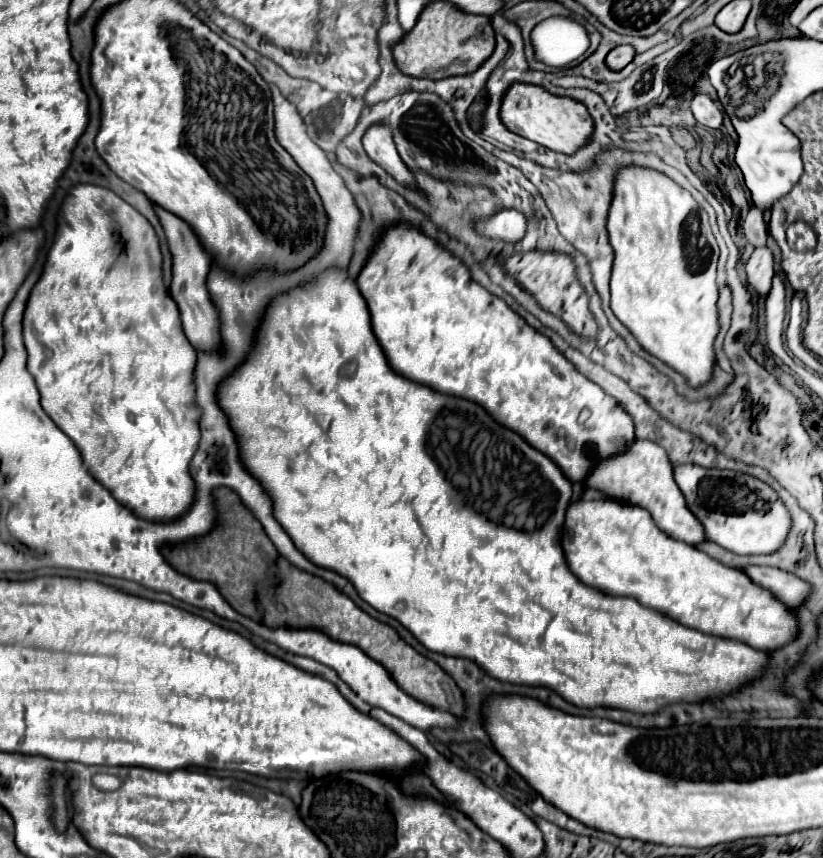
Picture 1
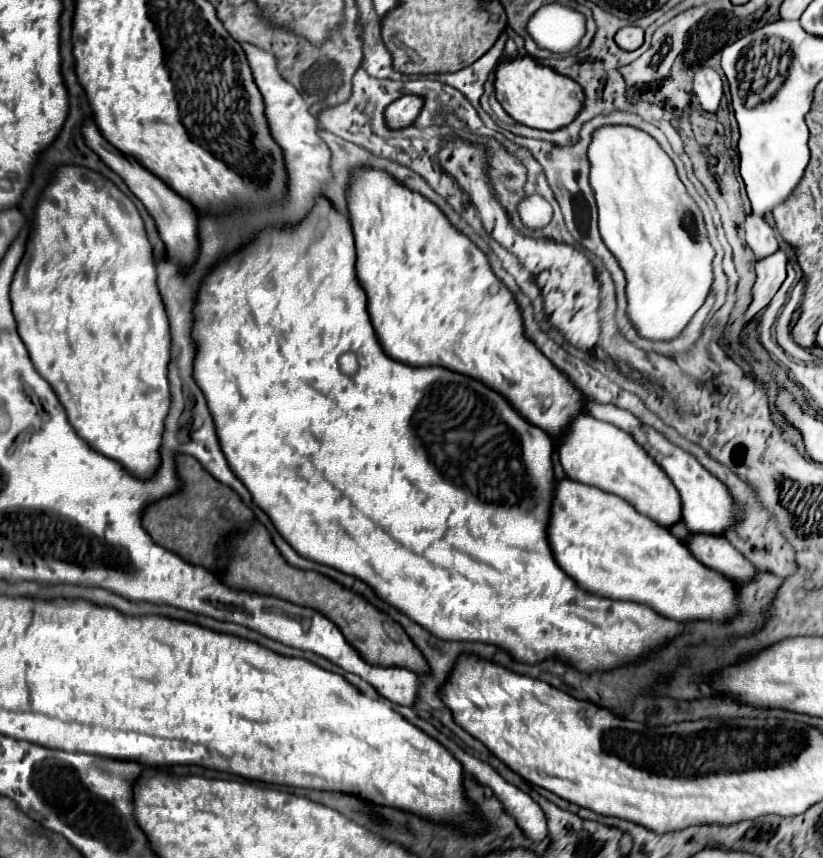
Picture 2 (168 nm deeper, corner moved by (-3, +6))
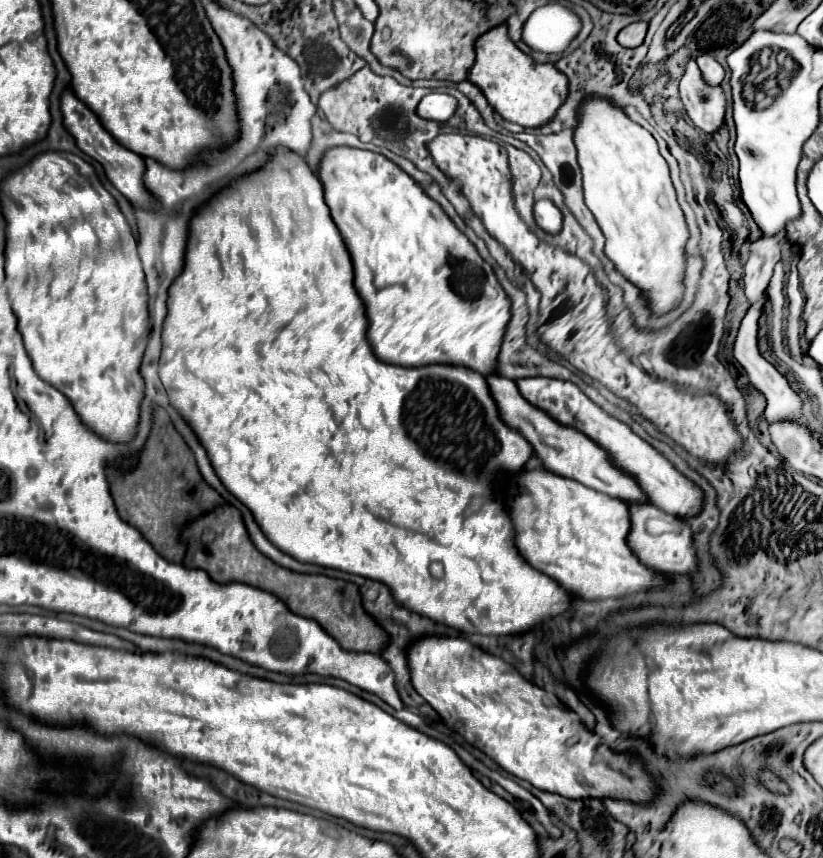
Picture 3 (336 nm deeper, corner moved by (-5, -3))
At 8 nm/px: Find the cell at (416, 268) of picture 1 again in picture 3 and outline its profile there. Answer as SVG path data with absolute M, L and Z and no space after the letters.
M334 148L334 150L326 152L322 162L324 164L320 166L320 180L324 186L324 198L326 198L326 204L332 212L334 222L338 224L340 234L344 236L348 252L352 256L354 286L366 304L368 340L370 340L374 354L386 364L406 366L406 368L418 368L418 366L428 366L428 364L450 364L450 366L464 366L464 368L474 370L482 376L490 376L490 372L498 374L498 356L500 356L502 340L506 334L506 324L510 322L510 316L512 316L510 314L510 298L506 296L506 292L498 284L492 266L480 258L474 244L454 226L454 222L444 214L440 204L430 200L430 196L426 196L422 192L422 188L406 172L402 172L396 164L386 160L382 154L374 154L368 150L356 150L356 148Z

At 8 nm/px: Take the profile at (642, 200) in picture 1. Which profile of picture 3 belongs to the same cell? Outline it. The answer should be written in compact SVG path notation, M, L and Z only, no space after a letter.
M588 98L586 104L582 106L580 110L580 122L578 122L578 128L574 132L574 142L576 142L576 148L578 148L578 164L582 168L582 180L584 180L584 200L586 200L586 206L590 208L590 212L594 214L604 238L606 238L606 244L604 244L604 254L614 262L616 270L628 278L630 282L634 282L634 286L638 290L642 290L642 296L646 298L646 304L650 306L650 312L654 316L664 316L668 312L672 312L676 306L680 306L682 298L684 298L684 276L686 276L686 242L690 238L690 230L688 230L688 224L686 224L686 218L684 218L684 212L676 200L676 190L674 190L674 184L670 180L670 168L666 164L666 160L662 158L660 150L658 150L658 144L654 140L654 136L644 130L642 126L638 126L636 122L632 122L620 108L616 106L610 106L610 102L602 100L602 98Z

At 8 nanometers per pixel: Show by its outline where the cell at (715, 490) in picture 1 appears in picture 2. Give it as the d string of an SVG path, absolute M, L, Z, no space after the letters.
M584 395L584 411L600 421L612 423L612 425L628 431L636 439L636 443L640 443L640 447L644 447L644 451L648 451L648 455L652 455L652 459L656 459L656 463L660 463L662 471L666 475L670 475L670 481L678 487L678 493L682 499L682 523L688 527L688 531L722 535L734 523L734 501L732 501L730 493L726 491L726 485L720 483L714 475L708 475L708 471L692 455L688 455L686 451L682 451L680 447L676 447L674 443L664 439L664 435L660 435L656 429L640 423L630 411L612 407L610 403L606 403L606 405L596 403L588 395Z

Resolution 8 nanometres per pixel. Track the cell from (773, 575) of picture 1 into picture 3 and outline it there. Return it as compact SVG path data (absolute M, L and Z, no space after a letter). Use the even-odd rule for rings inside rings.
M644 504L642 508L630 508L632 516L632 528L630 528L630 544L634 544L634 550L646 564L652 568L660 568L662 572L672 572L672 574L684 574L690 576L696 572L696 552L694 552L694 538L692 538L692 528L686 522L680 522L674 516L666 516L666 512L654 508L654 504ZM652 520L662 520L664 522L664 532L654 532Z

